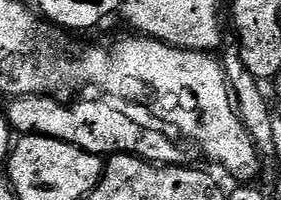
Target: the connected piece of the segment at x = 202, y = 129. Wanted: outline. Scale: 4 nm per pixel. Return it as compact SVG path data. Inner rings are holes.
M132 36L123 38L115 43L110 50L100 50L93 46L85 50L73 62L73 78L77 82L90 82L93 86L102 86L114 99L130 98L133 102L141 102L149 98L153 110L161 114L161 118L169 126L174 126L189 142L194 142L207 157L219 165L241 184L249 184L253 177L261 170L263 159L257 152L257 145L251 140L247 128L242 124L237 115L235 99L230 91L229 82L225 79L225 67L217 62L212 53L203 51L183 50L170 46L159 39L146 36Z

